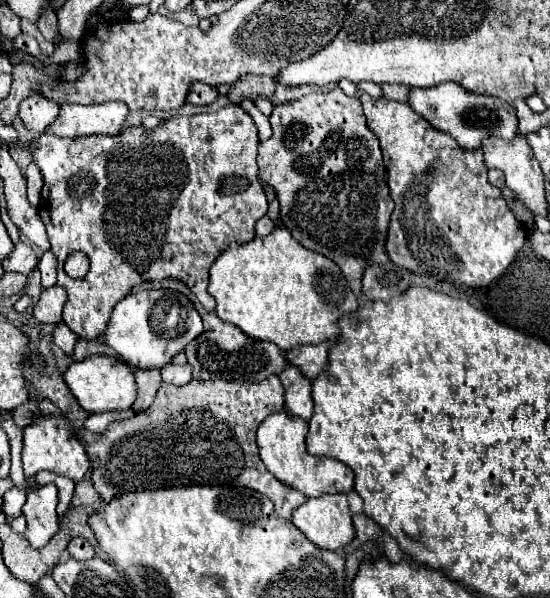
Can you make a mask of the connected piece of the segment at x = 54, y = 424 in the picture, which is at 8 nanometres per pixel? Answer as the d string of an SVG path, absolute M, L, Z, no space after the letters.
M48 414L42 416L38 420L32 422L32 426L24 428L24 436L22 436L22 464L24 464L24 474L32 486L32 476L40 470L48 470L48 472L56 472L60 476L66 476L74 482L80 482L84 478L84 474L90 468L88 456L84 446L78 442L78 438L74 436L74 430L70 428L70 420L66 416L60 414Z

